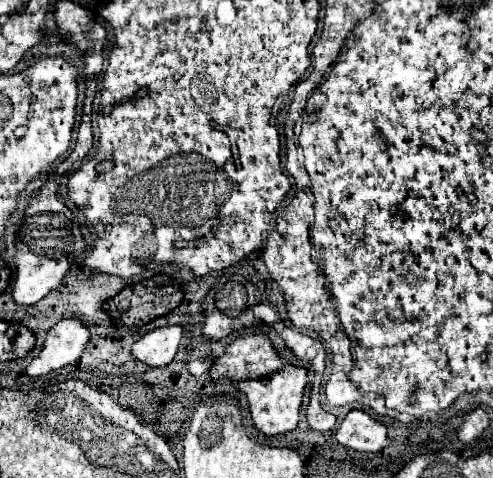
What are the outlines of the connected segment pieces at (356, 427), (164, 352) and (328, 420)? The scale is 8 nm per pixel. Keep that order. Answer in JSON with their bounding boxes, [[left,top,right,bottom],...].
[[336,409,388,453],[132,325,182,367],[306,389,336,431]]

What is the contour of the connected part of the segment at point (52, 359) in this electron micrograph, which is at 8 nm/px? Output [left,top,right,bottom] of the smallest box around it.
[26,319,90,377]

